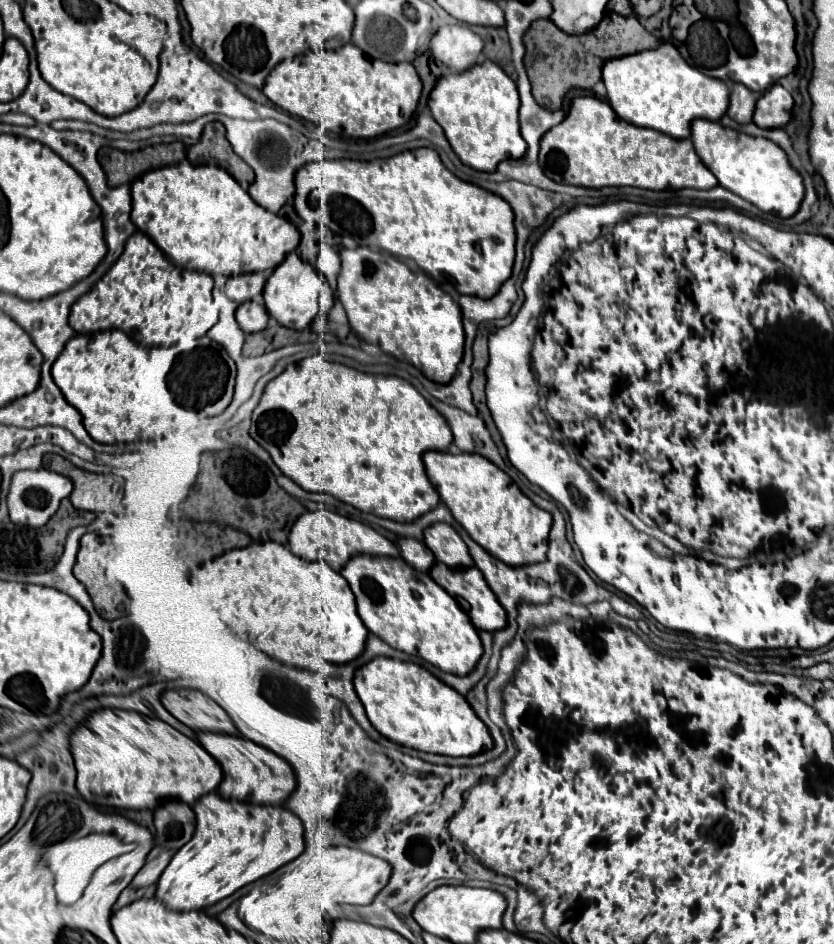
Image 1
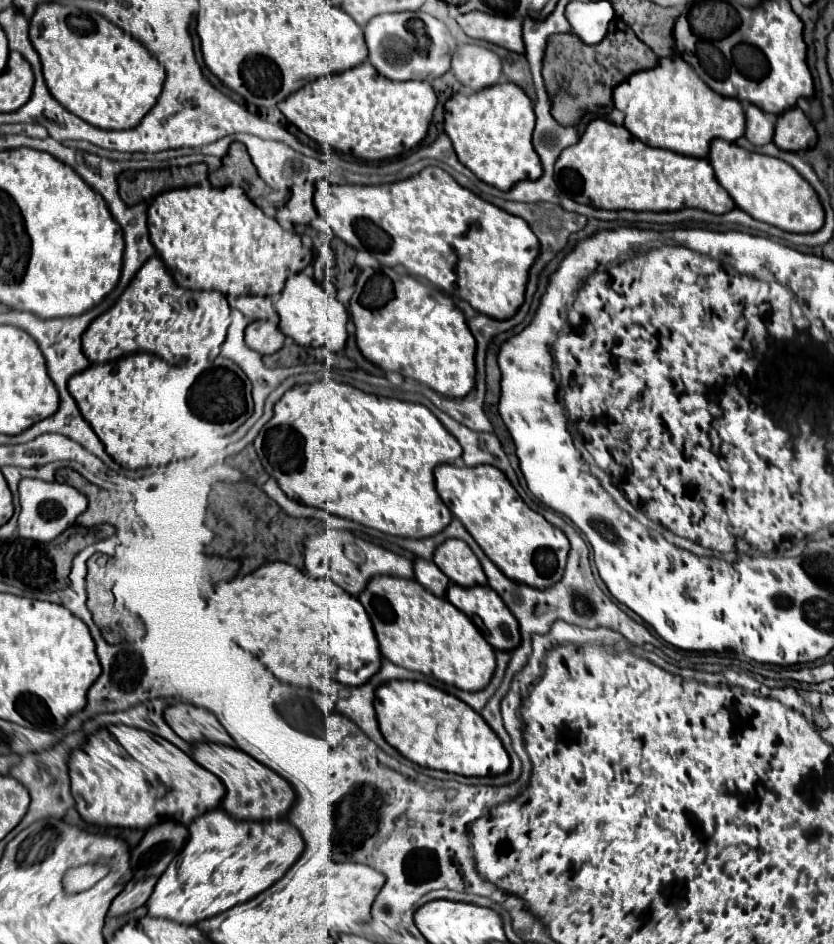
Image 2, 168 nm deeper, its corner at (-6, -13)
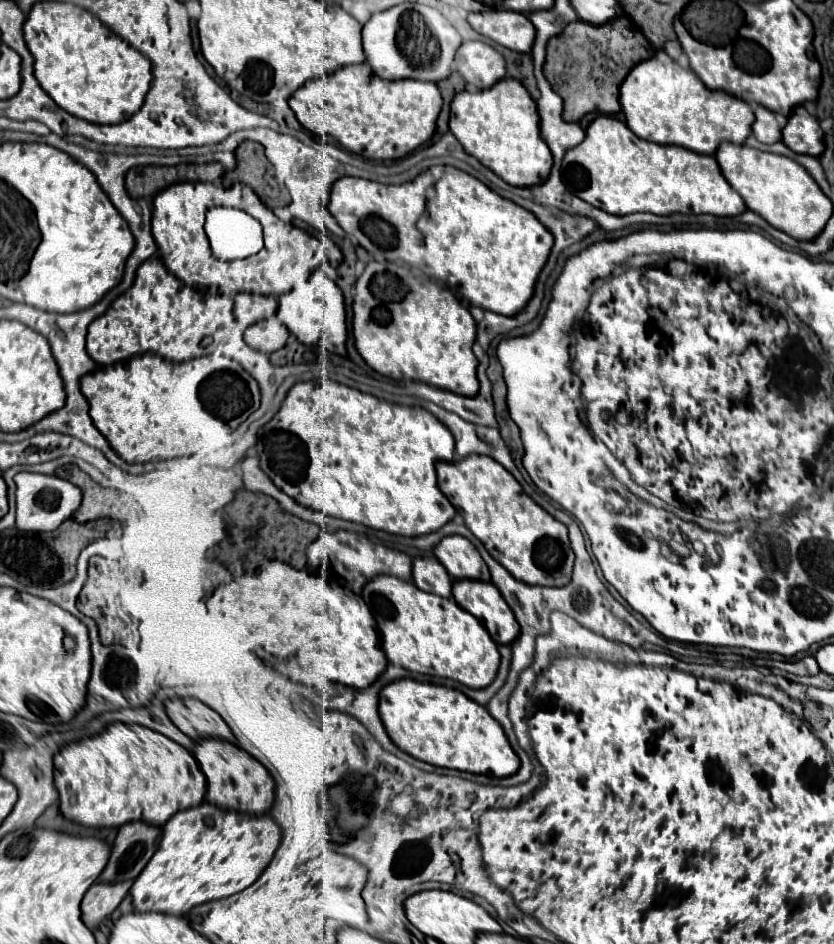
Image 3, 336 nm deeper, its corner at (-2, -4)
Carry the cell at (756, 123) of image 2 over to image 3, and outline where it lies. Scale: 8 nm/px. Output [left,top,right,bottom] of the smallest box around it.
[754,106,782,144]

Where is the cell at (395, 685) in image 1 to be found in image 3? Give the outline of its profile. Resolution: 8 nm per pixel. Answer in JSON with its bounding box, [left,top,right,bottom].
[380,680,520,778]

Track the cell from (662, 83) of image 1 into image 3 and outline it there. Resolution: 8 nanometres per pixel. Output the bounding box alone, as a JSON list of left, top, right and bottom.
[622,50,754,154]

